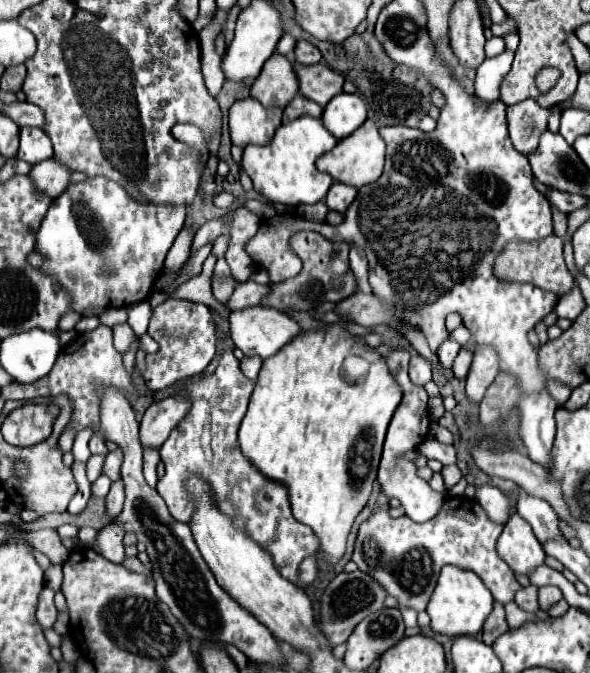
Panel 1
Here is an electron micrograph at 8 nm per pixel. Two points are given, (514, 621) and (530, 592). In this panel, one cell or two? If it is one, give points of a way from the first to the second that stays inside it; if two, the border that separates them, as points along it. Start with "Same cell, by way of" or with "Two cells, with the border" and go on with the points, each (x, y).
Two cells, with the border (514, 600), (515, 603), (517, 603), (517, 605), (521, 609), (524, 609), (529, 613), (535, 614)

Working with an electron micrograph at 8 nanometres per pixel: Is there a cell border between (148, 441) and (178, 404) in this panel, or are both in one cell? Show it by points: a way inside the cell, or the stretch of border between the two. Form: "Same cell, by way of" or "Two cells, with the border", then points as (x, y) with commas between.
Same cell, by way of (160, 422)

